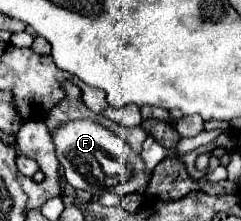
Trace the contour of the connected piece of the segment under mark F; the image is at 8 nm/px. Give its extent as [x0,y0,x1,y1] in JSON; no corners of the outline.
[50,120,150,196]

